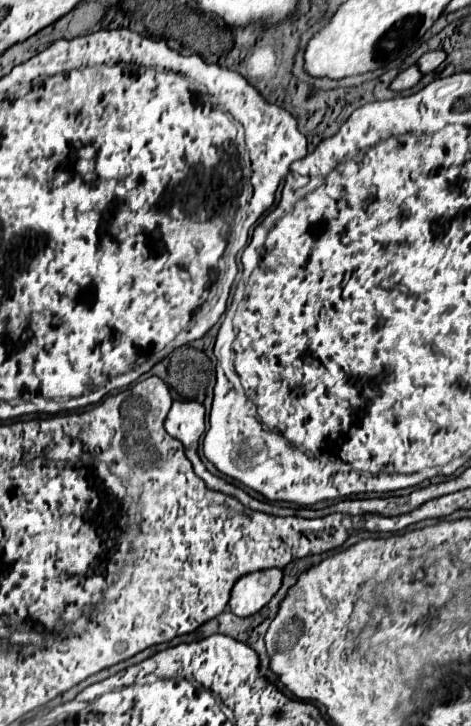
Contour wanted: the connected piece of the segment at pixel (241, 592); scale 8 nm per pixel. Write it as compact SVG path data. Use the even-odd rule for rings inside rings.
M269 568L239 578L231 590L231 612L243 618L253 616L277 594L277 590L281 588L281 580L283 572L279 568Z

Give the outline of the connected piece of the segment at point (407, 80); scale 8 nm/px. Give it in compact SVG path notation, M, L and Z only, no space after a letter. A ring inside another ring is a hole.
M409 66L405 72L401 72L401 74L393 80L391 88L393 88L393 90L409 90L409 88L413 88L421 78L423 78L421 70L419 70L417 66Z

